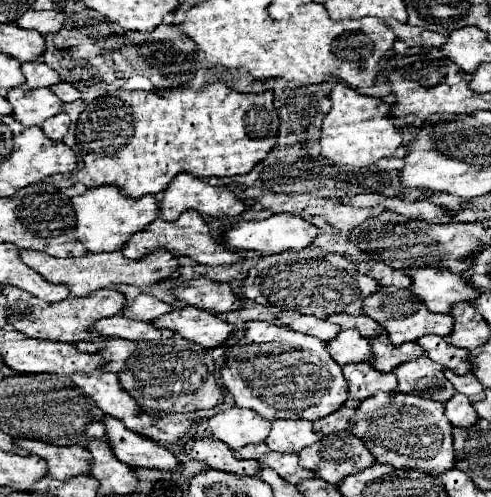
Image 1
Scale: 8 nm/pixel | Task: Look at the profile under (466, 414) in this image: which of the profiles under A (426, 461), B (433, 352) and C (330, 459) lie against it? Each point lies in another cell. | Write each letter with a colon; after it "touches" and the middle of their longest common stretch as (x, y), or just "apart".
A: touches (446, 416)
B: apart
C: apart

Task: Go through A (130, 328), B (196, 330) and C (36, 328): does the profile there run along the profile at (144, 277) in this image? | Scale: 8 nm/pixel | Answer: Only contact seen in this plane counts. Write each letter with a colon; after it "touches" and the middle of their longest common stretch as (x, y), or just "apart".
A: apart
B: apart
C: touches (93, 291)

